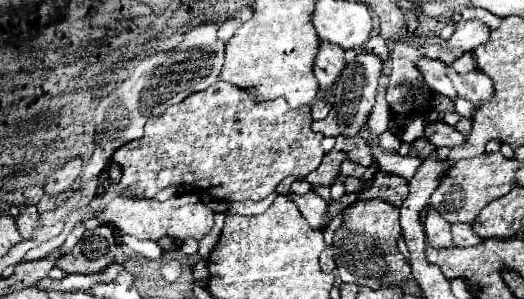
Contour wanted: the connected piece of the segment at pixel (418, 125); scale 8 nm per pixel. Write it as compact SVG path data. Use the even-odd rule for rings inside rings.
M422 118L410 120L410 124L406 124L400 140L404 140L404 142L414 142L414 140L418 140L418 138L424 138L424 120L422 120Z

